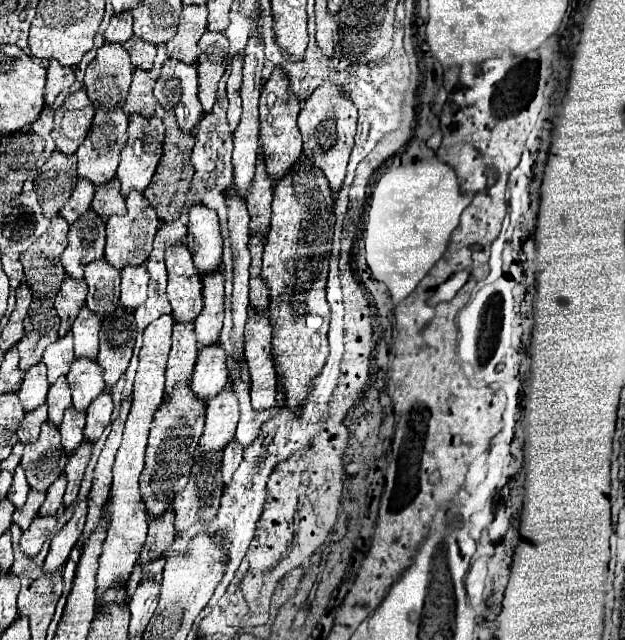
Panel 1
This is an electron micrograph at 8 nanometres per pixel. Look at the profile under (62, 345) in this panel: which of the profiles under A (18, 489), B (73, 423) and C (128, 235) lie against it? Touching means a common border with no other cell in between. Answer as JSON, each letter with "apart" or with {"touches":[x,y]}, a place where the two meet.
{"A":"apart","B":"apart","C":"apart"}

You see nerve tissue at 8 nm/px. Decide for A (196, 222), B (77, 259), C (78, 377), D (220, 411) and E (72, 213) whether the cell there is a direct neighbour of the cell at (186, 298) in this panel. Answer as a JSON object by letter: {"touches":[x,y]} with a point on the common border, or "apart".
{"A":{"touches":[192,258]},"B":"apart","C":"apart","D":"apart","E":"apart"}

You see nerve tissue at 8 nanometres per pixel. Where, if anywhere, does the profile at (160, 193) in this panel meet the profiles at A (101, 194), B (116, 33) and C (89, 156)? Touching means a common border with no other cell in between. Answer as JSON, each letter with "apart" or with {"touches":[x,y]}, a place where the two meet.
{"A":"apart","B":"apart","C":"apart"}

